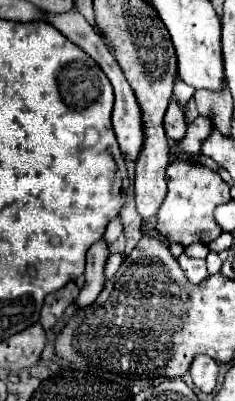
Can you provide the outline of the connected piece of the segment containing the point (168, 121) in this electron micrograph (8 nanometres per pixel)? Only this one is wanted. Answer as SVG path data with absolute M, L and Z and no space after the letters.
M172 98L166 116L164 116L164 128L166 128L166 136L172 140L180 140L180 136L184 136L186 130L186 120L184 120L184 110L176 104L176 100Z

